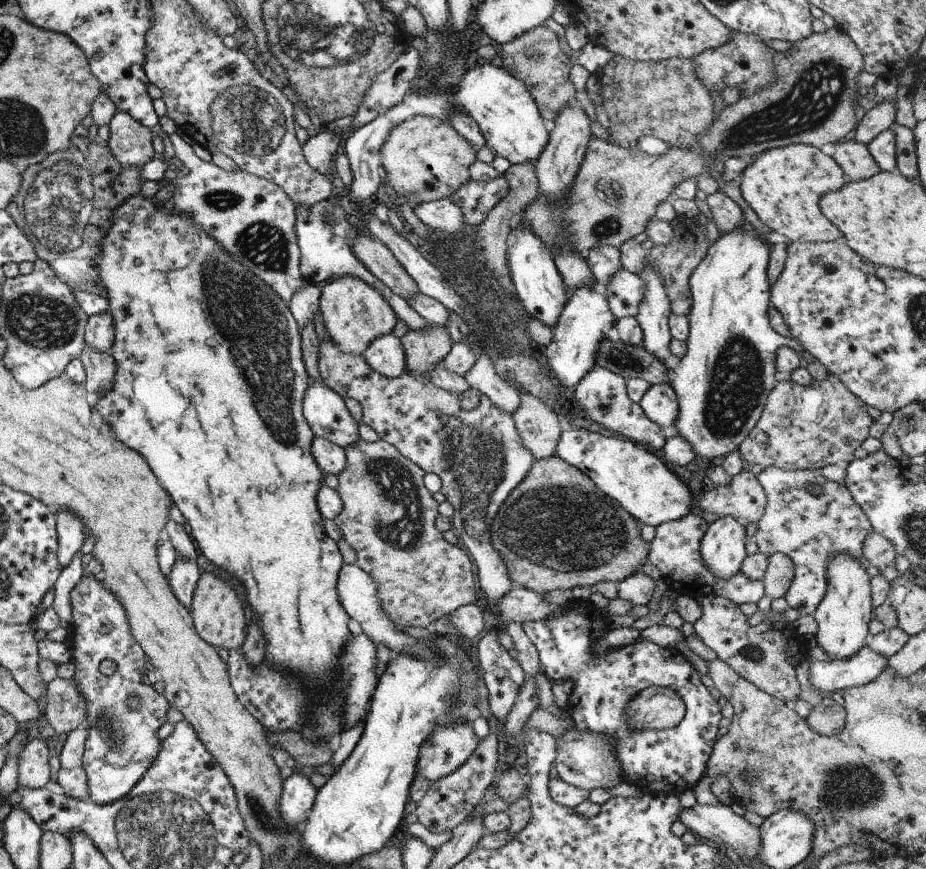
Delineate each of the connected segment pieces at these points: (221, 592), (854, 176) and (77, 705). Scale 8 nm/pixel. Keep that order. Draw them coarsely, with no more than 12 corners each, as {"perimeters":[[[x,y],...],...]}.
{"perimeters":[[[201,574],[189,608],[200,638],[241,648],[247,624],[236,590]],[[856,140],[835,143],[833,159],[848,182],[881,171],[868,146]],[[74,680],[47,684],[44,717],[57,734],[85,722],[84,696]]]}

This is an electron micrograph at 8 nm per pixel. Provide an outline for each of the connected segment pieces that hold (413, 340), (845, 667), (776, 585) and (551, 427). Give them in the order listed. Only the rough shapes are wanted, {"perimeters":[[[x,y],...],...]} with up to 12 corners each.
{"perimeters":[[[444,326],[409,330],[406,372],[429,380],[454,342]],[[868,645],[844,660],[807,660],[824,697],[868,684],[888,659]],[[781,552],[770,555],[762,578],[771,600],[785,596],[794,563]],[[519,390],[513,419],[534,460],[555,454],[562,432],[544,400]]]}

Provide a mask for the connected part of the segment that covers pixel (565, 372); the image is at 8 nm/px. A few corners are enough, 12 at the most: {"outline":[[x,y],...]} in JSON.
{"outline":[[600,288],[569,294],[544,354],[570,391],[616,316]]}

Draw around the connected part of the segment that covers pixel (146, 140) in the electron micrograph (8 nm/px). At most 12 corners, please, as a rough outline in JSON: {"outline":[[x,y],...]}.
{"outline":[[117,111],[106,145],[122,166],[157,156],[152,129]]}

